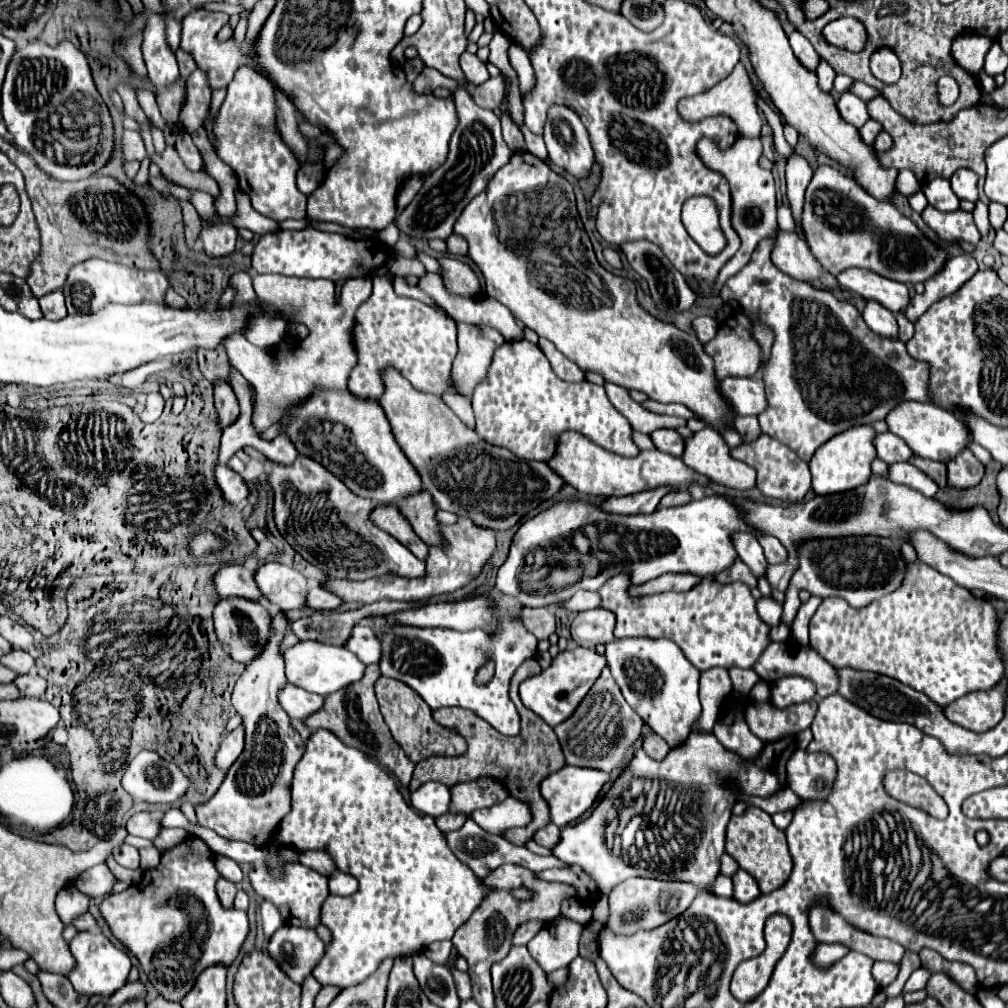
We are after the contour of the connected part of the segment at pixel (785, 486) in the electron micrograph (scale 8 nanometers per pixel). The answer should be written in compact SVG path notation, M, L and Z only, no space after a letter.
M760 434L752 442L742 442L740 446L732 448L730 454L732 454L732 458L736 458L736 460L740 460L740 462L744 462L756 470L756 488L766 498L786 500L786 502L802 502L810 490L808 462L798 458L796 452L792 452L788 446L784 446L782 442L778 442L770 436Z

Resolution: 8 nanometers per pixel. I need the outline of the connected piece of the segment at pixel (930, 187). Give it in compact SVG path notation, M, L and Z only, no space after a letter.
M936 178L928 184L924 184L922 192L926 194L926 200L930 206L942 210L942 212L952 212L952 210L958 210L958 204L960 200L956 198L956 194L952 192L950 188L950 182L944 180L944 178Z

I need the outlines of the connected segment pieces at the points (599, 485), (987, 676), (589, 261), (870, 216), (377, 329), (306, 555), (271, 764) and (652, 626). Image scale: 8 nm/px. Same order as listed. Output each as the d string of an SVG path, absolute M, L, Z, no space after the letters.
M566 430L560 434L560 442L556 442L556 454L548 460L548 466L556 470L564 478L566 484L576 488L582 496L628 496L644 490L652 490L658 486L672 486L676 490L686 490L692 482L708 486L708 478L696 474L680 458L672 458L660 450L640 450L634 458L616 456L606 452L604 448L592 444L592 440L584 438L582 434Z
M908 562L906 564L906 570L904 570L904 582L898 590L894 590L892 594L888 596L882 596L882 600L876 600L872 602L870 606L866 608L852 608L848 606L848 602L840 600L840 598L826 598L816 614L812 616L810 620L810 646L828 662L832 664L834 668L852 668L852 670L862 670L862 672L874 672L874 674L884 674L884 676L890 676L890 678L896 678L900 680L902 684L926 694L932 702L936 702L938 706L948 706L950 702L954 702L956 698L968 694L968 692L976 692L976 690L990 690L992 686L996 686L1002 676L1004 676L1004 664L1002 664L1002 658L1000 658L1000 652L998 652L998 644L996 644L996 632L998 632L998 612L984 600L984 598L976 598L972 596L966 588L958 586L956 582L952 582L952 578L936 572L934 568L922 564L922 562Z
M516 152L510 162L490 178L486 190L464 208L456 220L454 234L468 242L468 256L484 274L486 294L508 306L526 328L548 338L582 370L592 370L606 382L614 382L626 390L644 392L656 402L680 402L716 430L728 426L730 406L718 394L714 362L704 354L704 346L692 332L682 332L642 310L640 304L636 304L634 282L626 282L626 292L624 280L598 264L588 234L578 218L572 186L540 158L530 152Z
M818 166L808 184L802 228L812 254L832 276L848 268L866 268L896 282L918 284L934 278L948 260L948 252L926 238L890 202L876 200L854 178L830 166Z
M392 274L386 276L374 276L374 290L372 296L360 306L356 312L356 326L354 326L354 346L358 354L358 362L352 368L352 374L348 378L348 390L360 398L380 398L384 392L384 384L380 378L382 368L396 368L416 390L430 392L436 396L444 394L446 384L446 354L452 354L454 350L454 320L444 314L442 310L430 308L414 298L398 296L393 289Z
M298 456L292 466L272 466L270 484L274 488L276 526L304 560L316 564L328 576L350 580L366 580L382 574L396 574L402 578L418 578L426 574L426 564L422 560L370 522L368 514L374 504L352 494L344 482L318 462Z
M284 612L274 614L272 642L264 646L260 658L254 658L238 678L232 692L232 704L240 714L246 732L244 750L238 756L238 760L230 766L218 792L210 800L196 804L198 824L212 828L218 836L226 840L242 840L254 846L270 846L272 830L278 830L282 818L288 814L292 806L290 782L294 766L304 754L304 740L294 730L288 714L276 700L278 690L286 684L280 644L288 628L290 622L284 616Z
M618 574L598 590L602 596L602 606L616 614L616 638L668 638L682 648L686 658L698 670L708 670L714 666L752 668L758 656L770 644L770 628L760 620L756 600L752 598L750 588L742 582L720 584L712 574L708 574L688 592L662 592L638 598L632 598L628 588L630 578L626 574Z

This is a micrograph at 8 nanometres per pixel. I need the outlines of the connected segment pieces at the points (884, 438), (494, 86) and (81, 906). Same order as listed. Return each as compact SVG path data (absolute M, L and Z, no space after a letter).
M892 432L876 434L874 446L876 446L878 458L884 460L886 464L906 462L910 456L914 456L912 450L906 446L906 442L902 438L896 438L896 434L892 434Z
M502 76L490 78L482 86L476 86L474 102L478 106L488 108L488 110L496 110L502 100L504 100L504 80L502 80Z
M66 886L56 896L56 912L58 912L60 920L66 926L70 926L72 918L76 918L78 914L88 910L88 902L90 902L90 898L86 894L80 894L76 890L76 886Z

